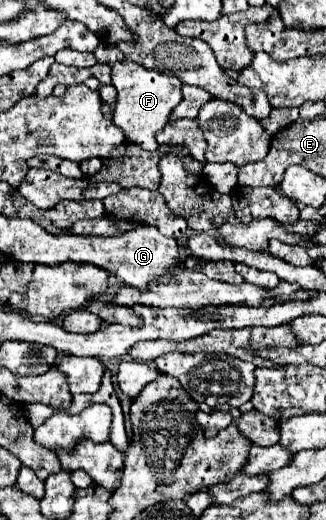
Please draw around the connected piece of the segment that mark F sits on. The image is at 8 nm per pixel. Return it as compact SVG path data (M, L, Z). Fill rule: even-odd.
M129 60L113 64L111 68L113 68L111 72L113 86L117 90L117 102L113 114L115 126L123 130L127 142L141 146L143 150L157 150L159 144L155 140L155 132L169 122L173 108L181 102L181 80L177 80L171 74L147 70L141 64Z

